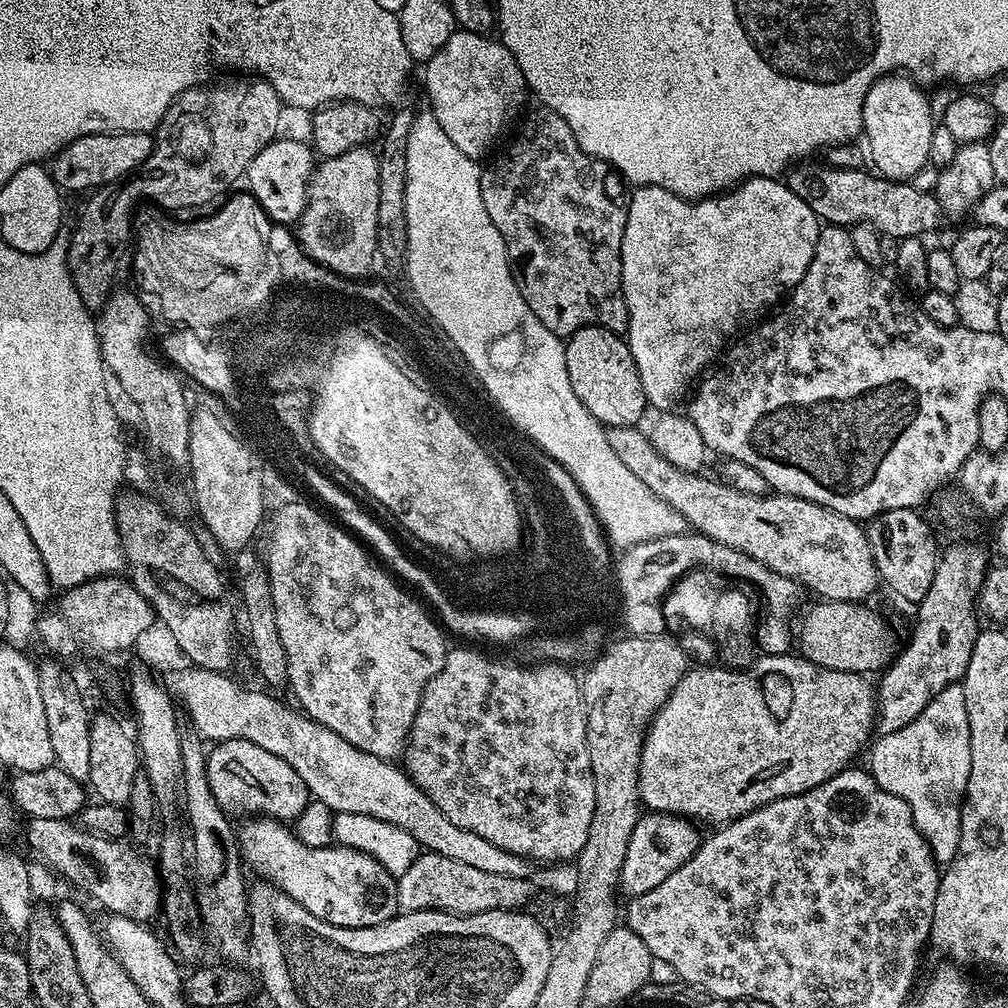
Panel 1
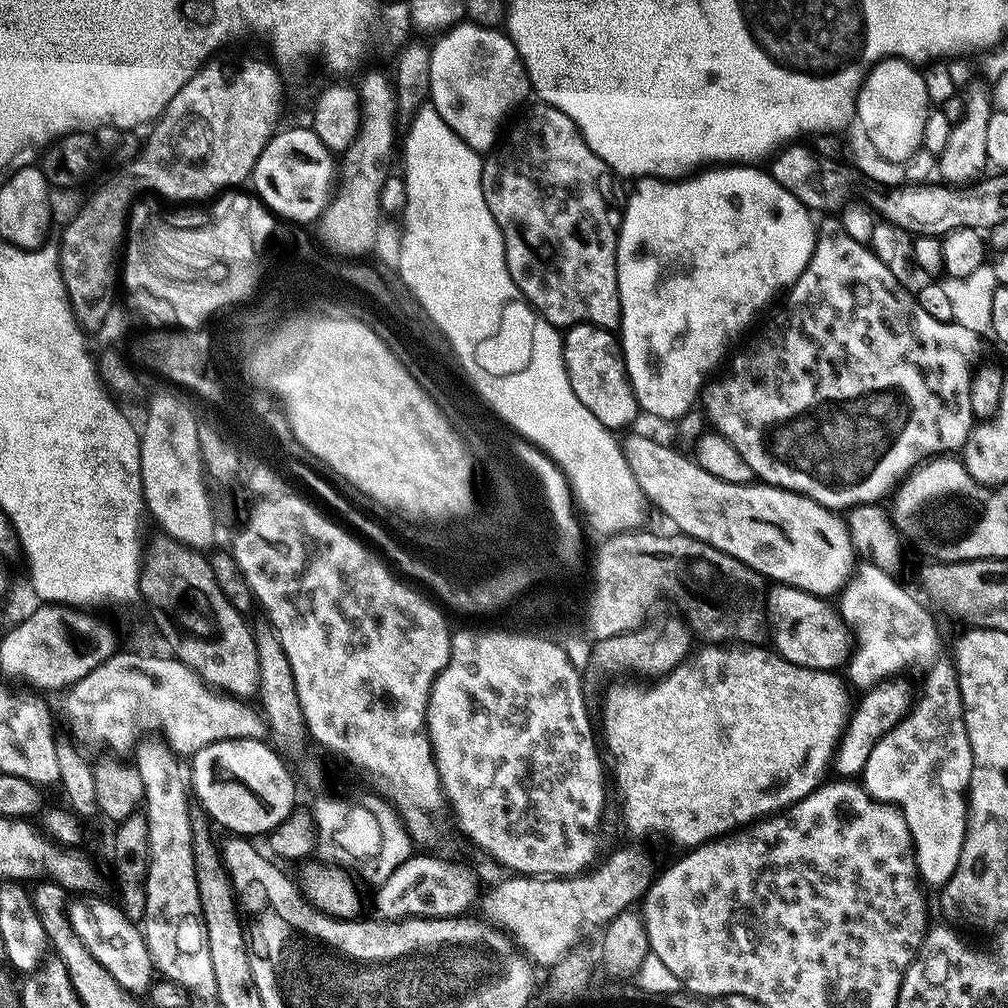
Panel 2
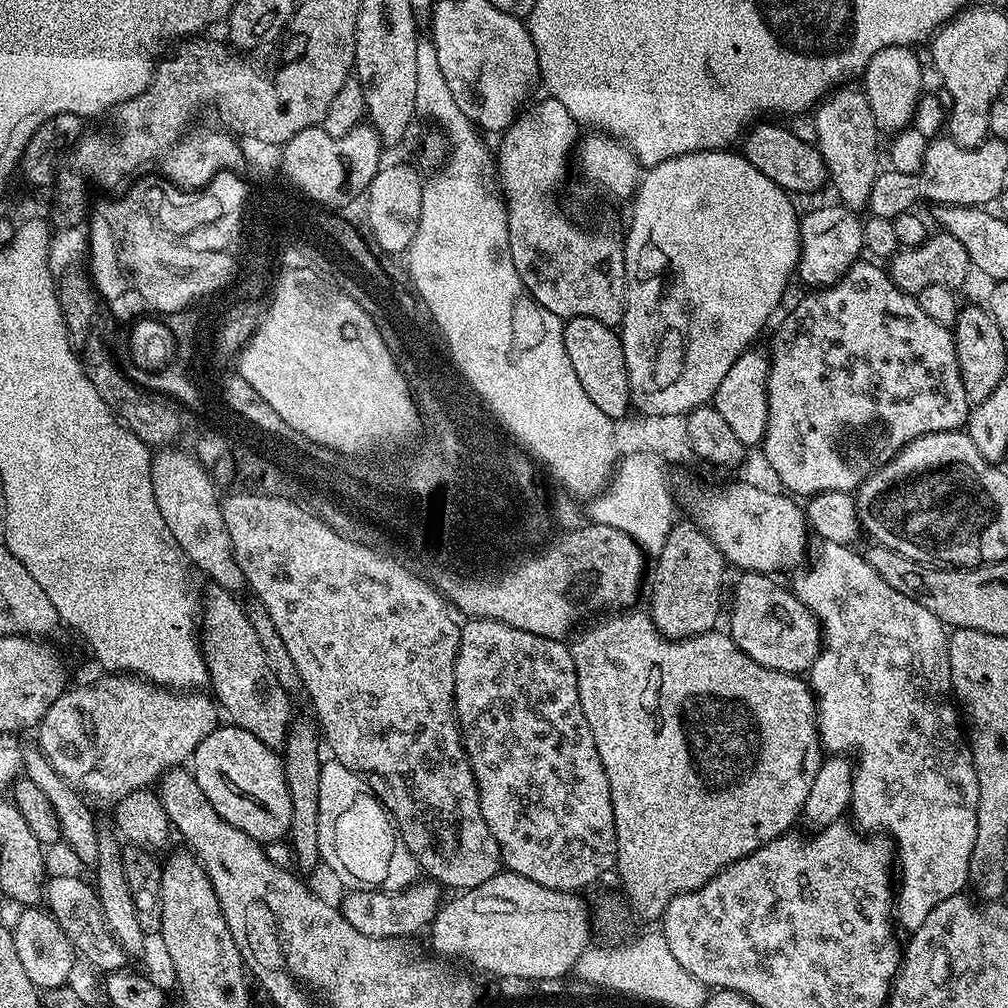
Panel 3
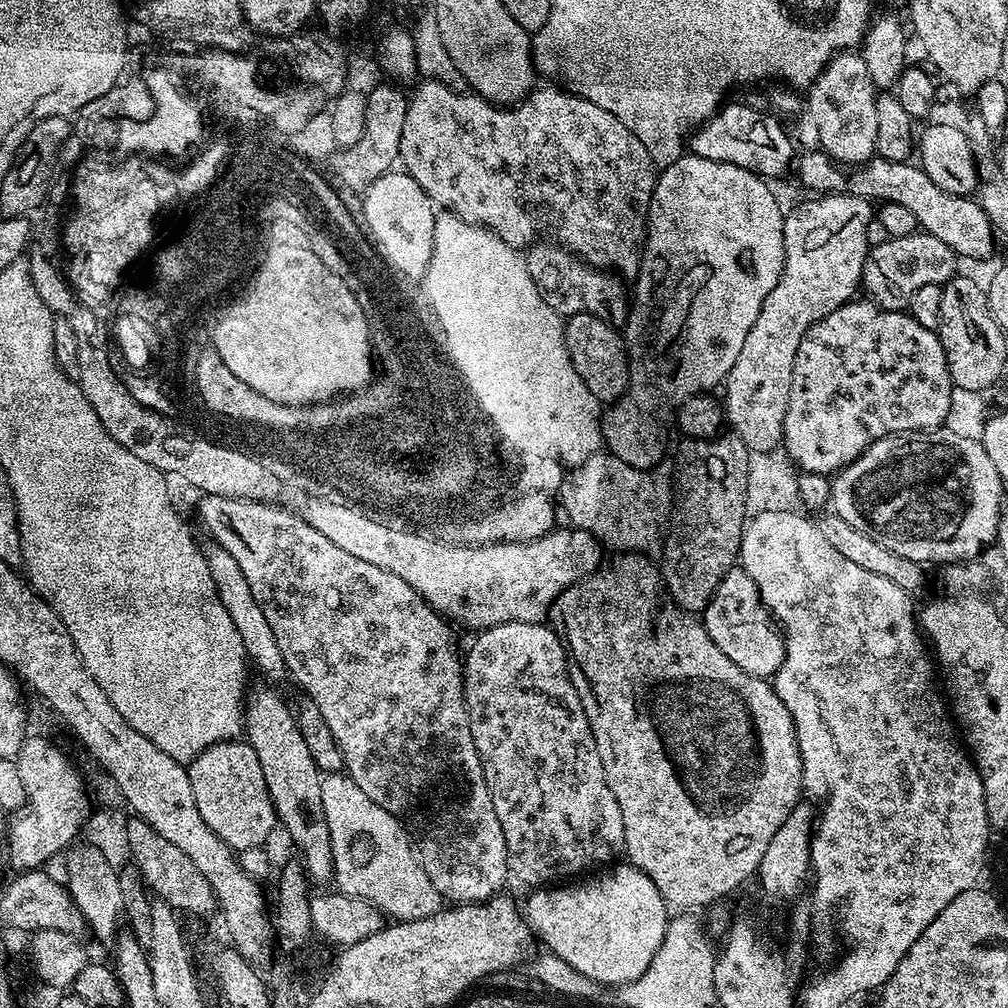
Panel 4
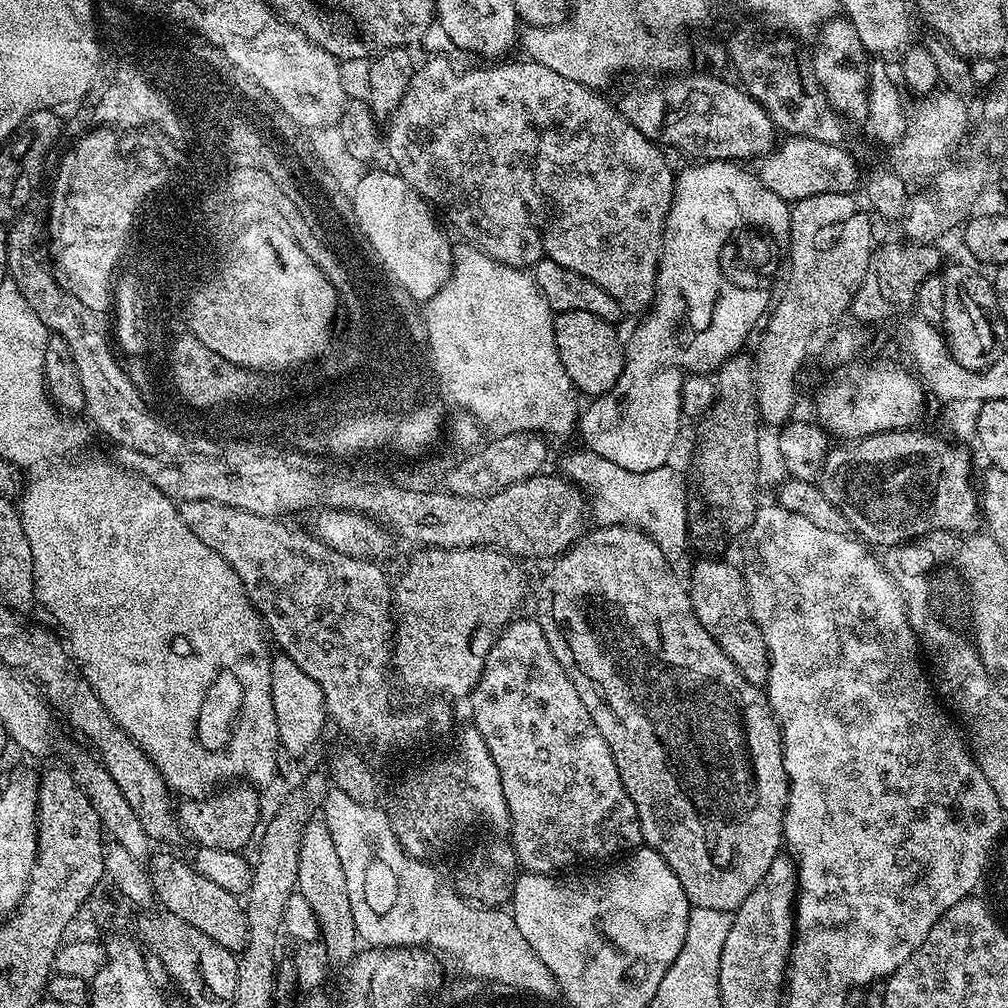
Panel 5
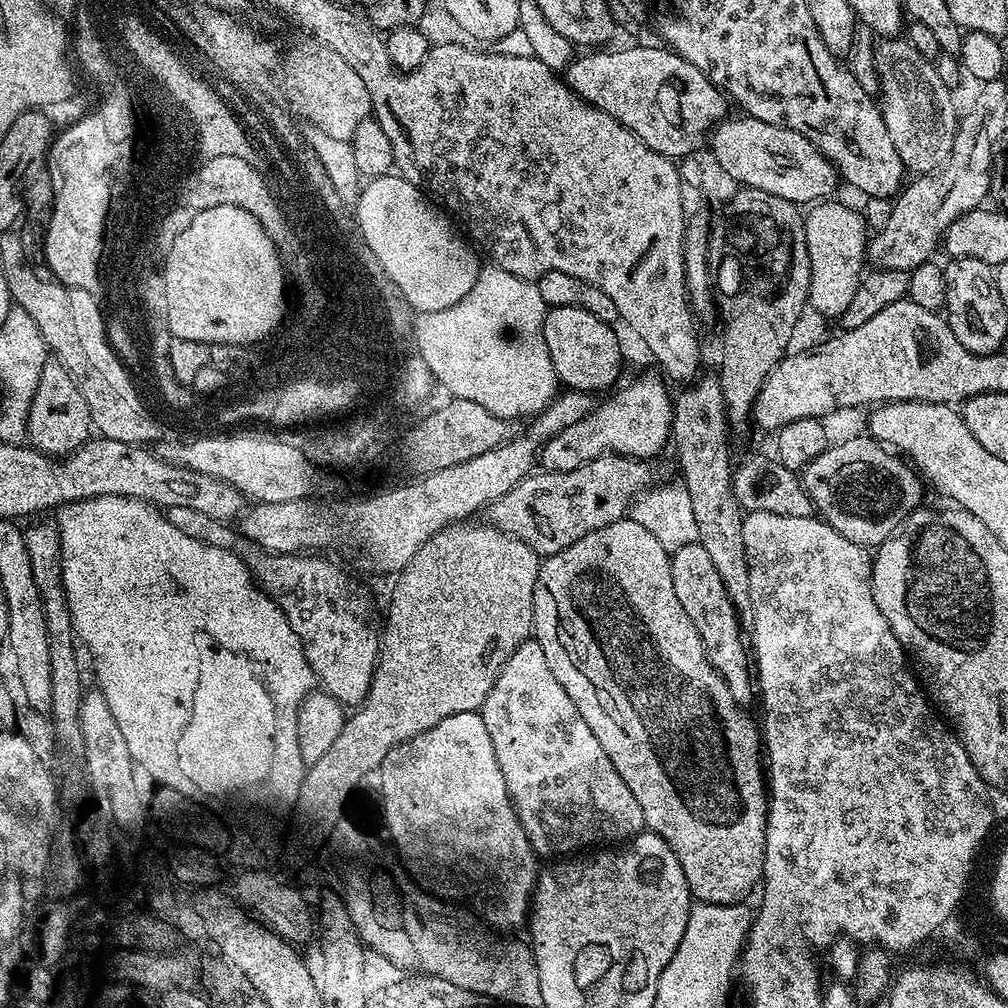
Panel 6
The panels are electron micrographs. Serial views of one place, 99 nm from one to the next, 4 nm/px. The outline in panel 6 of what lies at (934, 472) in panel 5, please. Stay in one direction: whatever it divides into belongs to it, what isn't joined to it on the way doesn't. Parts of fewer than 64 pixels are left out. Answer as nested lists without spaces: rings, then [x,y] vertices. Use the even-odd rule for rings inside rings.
[[[863,435],[852,436],[841,444],[833,443],[822,454],[818,454],[814,462],[810,462],[802,469],[802,479],[804,489],[810,494],[813,509],[818,513],[819,519],[834,530],[838,530],[842,538],[850,538],[850,542],[872,550],[883,544],[910,513],[925,503],[926,484],[920,473],[903,455],[872,439],[871,435]]]

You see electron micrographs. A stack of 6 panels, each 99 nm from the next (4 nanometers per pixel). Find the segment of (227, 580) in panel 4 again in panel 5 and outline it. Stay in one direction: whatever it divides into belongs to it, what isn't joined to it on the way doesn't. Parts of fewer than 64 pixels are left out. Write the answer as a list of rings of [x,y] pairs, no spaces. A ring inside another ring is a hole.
[[[277,653],[272,663],[272,698],[279,727],[279,743],[292,756],[304,755],[320,738],[328,724],[325,696],[321,687],[284,653]]]

